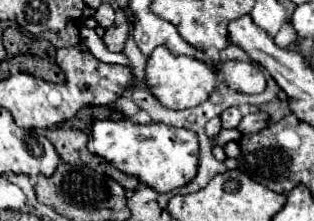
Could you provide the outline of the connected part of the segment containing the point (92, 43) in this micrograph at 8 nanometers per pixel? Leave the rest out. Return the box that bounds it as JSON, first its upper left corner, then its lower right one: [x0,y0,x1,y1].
[79,23,129,65]

